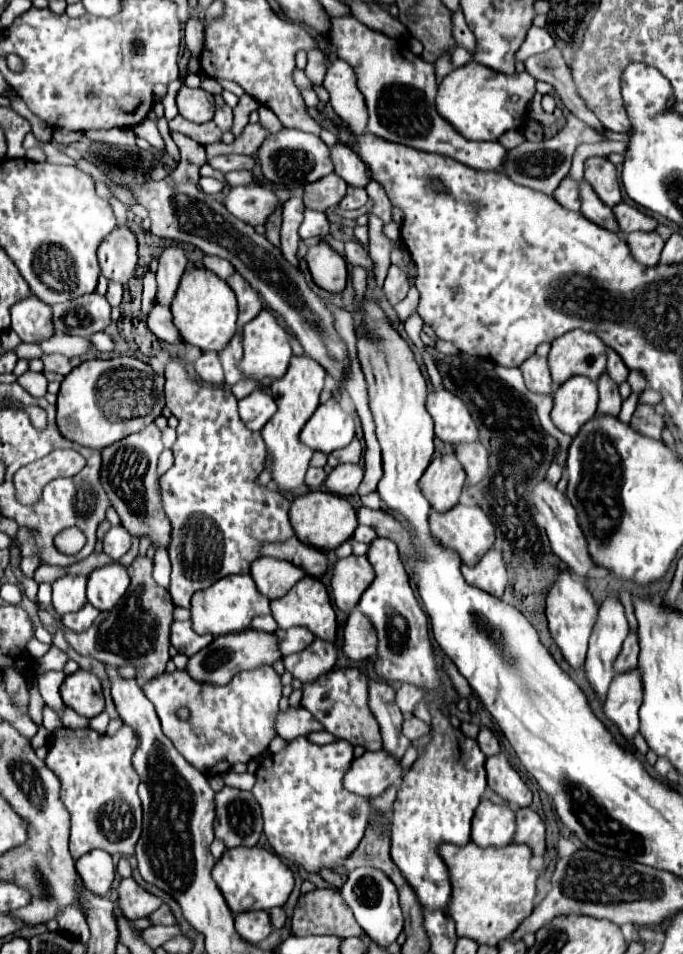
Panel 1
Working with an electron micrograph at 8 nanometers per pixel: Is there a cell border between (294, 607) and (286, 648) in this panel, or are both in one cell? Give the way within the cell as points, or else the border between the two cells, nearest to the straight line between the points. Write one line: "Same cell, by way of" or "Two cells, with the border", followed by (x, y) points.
Two cells, with the border (278, 628), (289, 629), (292, 627), (304, 626), (306, 629), (312, 630), (316, 638)

